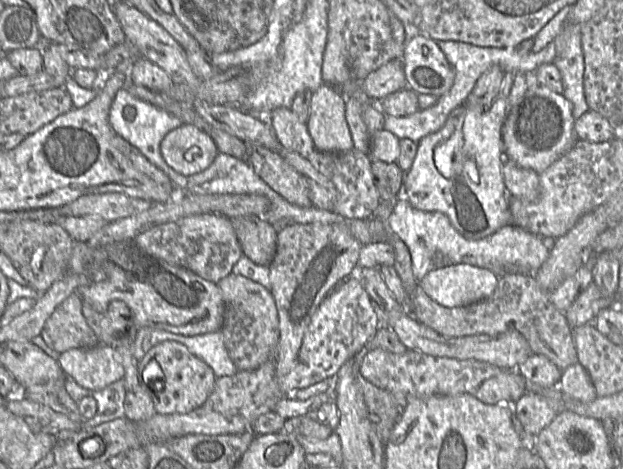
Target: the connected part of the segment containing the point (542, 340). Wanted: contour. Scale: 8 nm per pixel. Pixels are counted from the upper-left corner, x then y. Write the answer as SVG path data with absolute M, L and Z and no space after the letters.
M382 265L379 270L397 303L419 323L440 335L459 338L479 334L497 336L508 331L518 331L527 340L533 355L547 357L559 369L564 370L578 362L571 326L564 313L555 308L549 294L532 275L501 276L489 297L465 306L445 307L431 299L420 285L409 294L393 265Z

